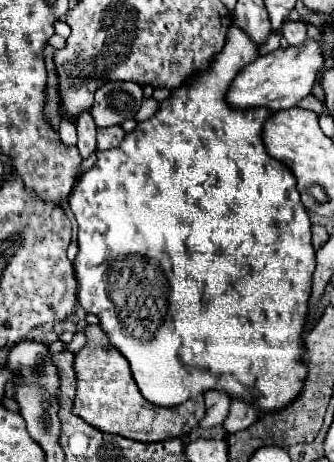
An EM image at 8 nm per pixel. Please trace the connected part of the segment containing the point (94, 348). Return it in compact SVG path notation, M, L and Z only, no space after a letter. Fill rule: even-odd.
M85 326L83 332L87 342L75 354L75 362L73 362L77 390L75 390L71 412L75 416L83 418L87 424L91 424L97 430L125 436L137 442L161 442L171 438L185 438L189 430L193 430L201 422L201 418L205 416L203 396L195 396L185 404L173 408L159 408L147 402L141 396L131 376L129 362L119 350L107 344L105 332L101 332L99 326Z

